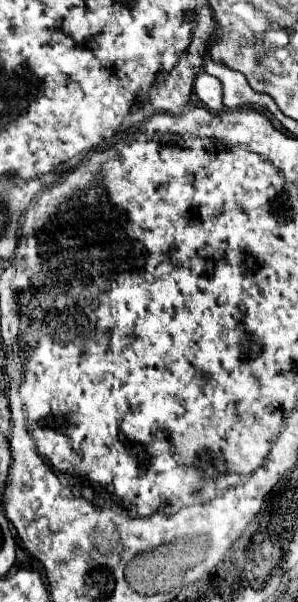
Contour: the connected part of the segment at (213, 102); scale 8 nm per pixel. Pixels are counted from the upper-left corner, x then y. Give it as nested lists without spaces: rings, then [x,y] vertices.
[[[201,71],[195,79],[195,95],[215,113],[223,111],[223,103],[221,103],[221,85],[217,77],[207,75],[205,71]]]

